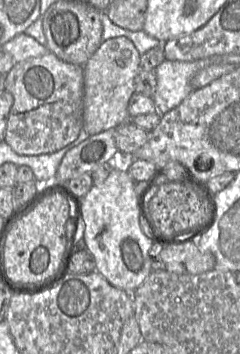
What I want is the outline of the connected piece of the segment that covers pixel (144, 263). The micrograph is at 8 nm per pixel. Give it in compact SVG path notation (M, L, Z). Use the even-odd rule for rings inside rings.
M116 166L109 174L109 176L106 178L105 181L103 181L101 184L94 184L94 186L90 189L90 191L82 197L83 199L81 200L81 206L80 206L80 215L81 215L81 229L84 232L83 240L85 241L85 244L87 246L88 251L92 254L94 260L95 260L95 265L96 265L96 272L98 272L100 275L102 275L112 286L121 289L126 292L133 292L136 288L138 288L148 277L149 273L151 272L151 265L150 265L150 259L149 259L149 249L152 247L153 243L151 240L146 237L140 230L139 228L139 223L138 223L138 209L136 205L136 200L135 200L135 189L134 189L134 182L140 182L140 181L134 181L129 174L127 173L126 169L124 166Z

